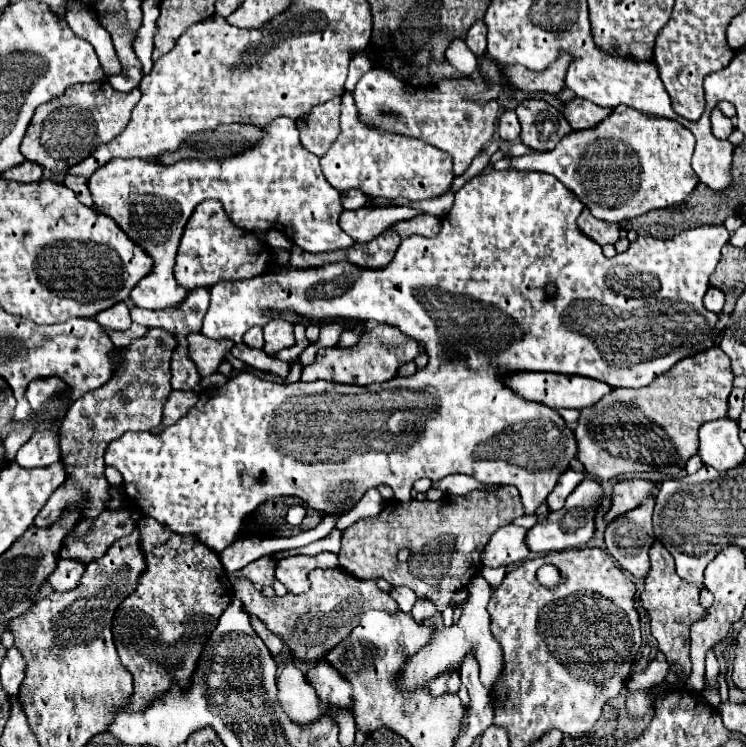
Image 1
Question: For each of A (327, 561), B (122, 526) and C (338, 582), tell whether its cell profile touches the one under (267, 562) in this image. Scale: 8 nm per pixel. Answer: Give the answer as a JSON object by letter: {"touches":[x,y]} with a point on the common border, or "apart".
{"A":{"touches":[275,570]},"B":"apart","C":{"touches":[245,578]}}

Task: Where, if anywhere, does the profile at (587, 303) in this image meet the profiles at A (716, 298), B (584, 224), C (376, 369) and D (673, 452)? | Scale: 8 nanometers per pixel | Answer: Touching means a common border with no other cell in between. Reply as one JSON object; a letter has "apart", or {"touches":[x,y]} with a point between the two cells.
{"A":{"touches":[704,304]},"B":{"touches":[584,234]},"C":{"touches":[401,332]},"D":{"touches":[665,371]}}

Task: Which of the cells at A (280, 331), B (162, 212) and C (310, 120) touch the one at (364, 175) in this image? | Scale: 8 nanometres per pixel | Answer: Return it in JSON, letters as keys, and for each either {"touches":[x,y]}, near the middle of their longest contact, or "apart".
{"A":"apart","B":{"touches":[326,178]},"C":{"touches":[339,128]}}

